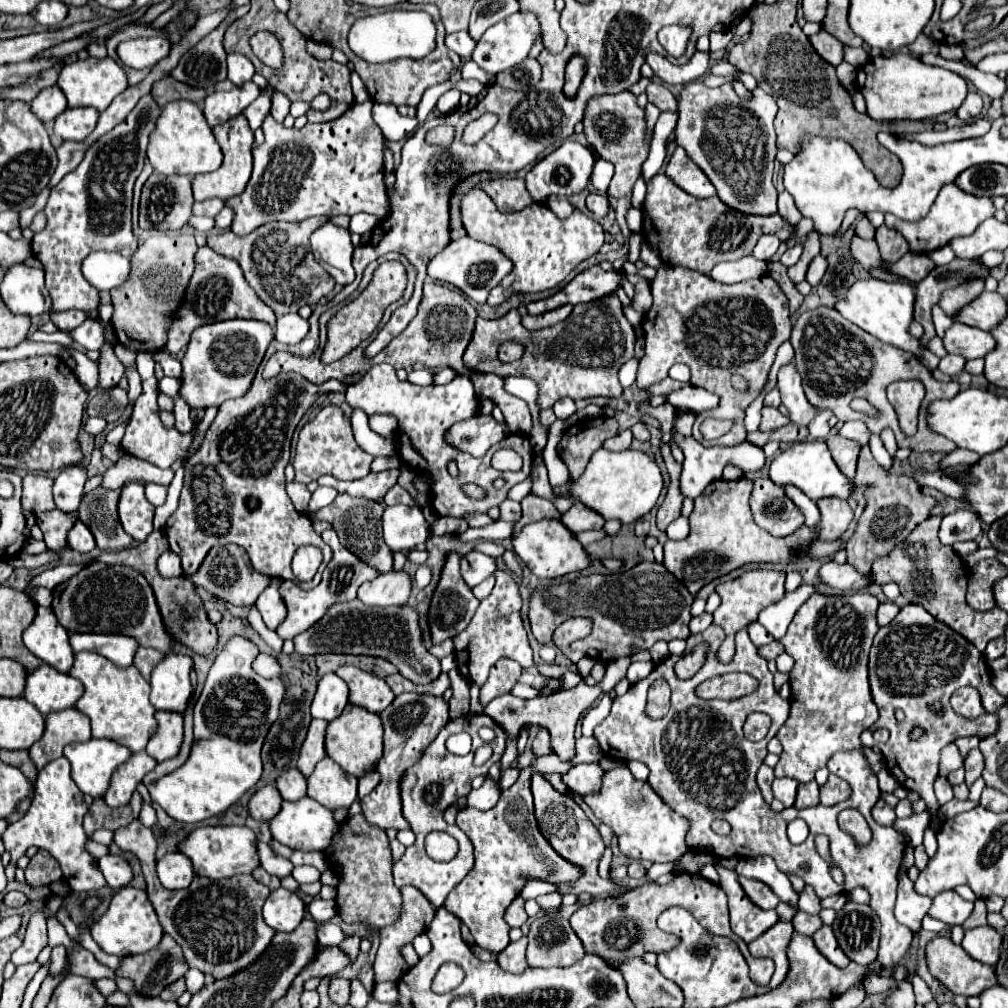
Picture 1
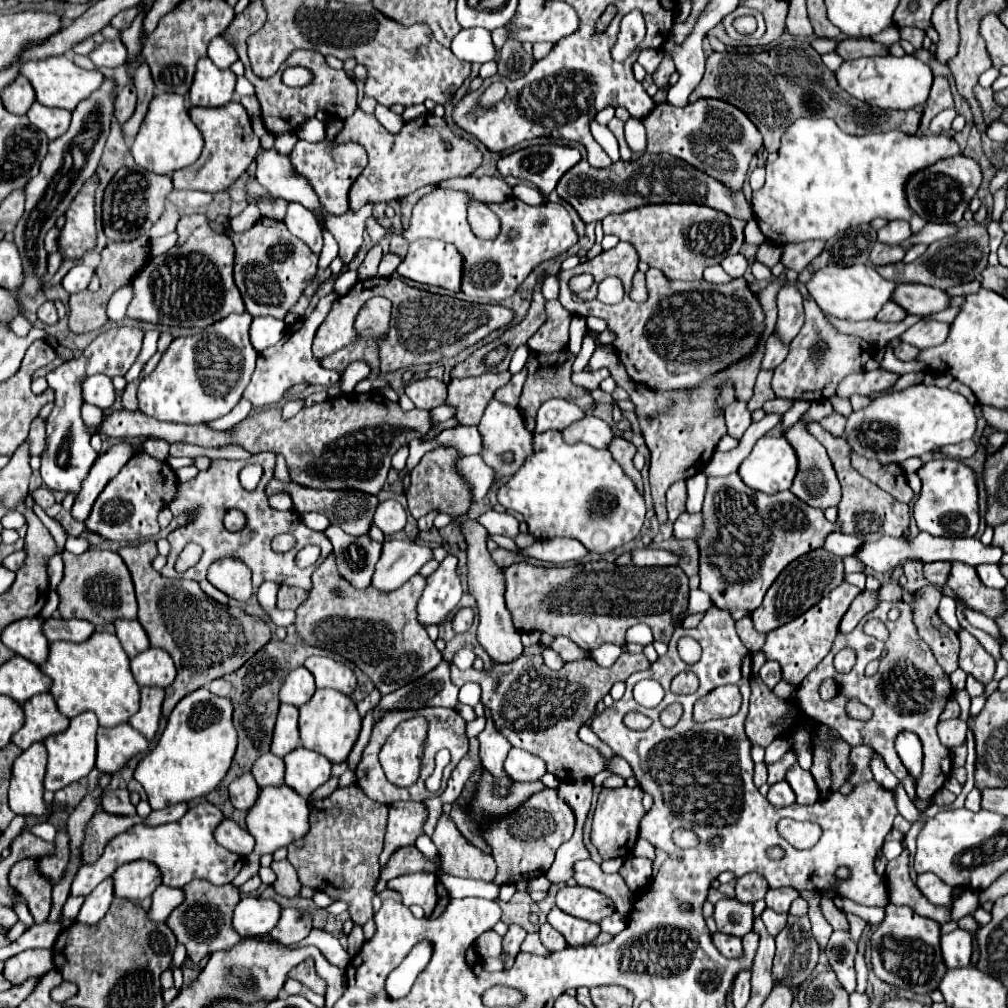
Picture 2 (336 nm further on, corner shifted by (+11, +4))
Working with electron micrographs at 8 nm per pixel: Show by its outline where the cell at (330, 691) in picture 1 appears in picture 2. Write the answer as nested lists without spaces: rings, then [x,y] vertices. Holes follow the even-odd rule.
[[[295,667],[285,677],[285,683],[279,691],[279,701],[289,703],[295,707],[301,707],[305,701],[309,701],[315,693],[315,679],[305,667]]]

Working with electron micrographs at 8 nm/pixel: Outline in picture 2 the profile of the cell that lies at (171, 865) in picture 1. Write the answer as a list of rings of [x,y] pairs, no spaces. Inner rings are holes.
[[[133,861],[117,867],[111,879],[115,897],[139,901],[149,897],[161,885],[161,871],[155,867],[155,863]]]

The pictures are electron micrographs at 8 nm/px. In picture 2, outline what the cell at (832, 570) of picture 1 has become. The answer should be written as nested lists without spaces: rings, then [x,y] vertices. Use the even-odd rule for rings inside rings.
[[[919,531],[919,535],[907,537],[907,539],[893,539],[893,537],[885,535],[875,543],[865,543],[855,557],[861,559],[867,567],[871,567],[877,573],[889,573],[897,565],[901,565],[909,559],[917,559],[917,561],[963,561],[963,563],[975,567],[979,563],[995,563],[997,565],[1001,555],[1003,555],[1003,551],[999,547],[985,547],[975,537],[971,537],[971,539],[949,539],[949,537],[929,535],[927,531]]]

